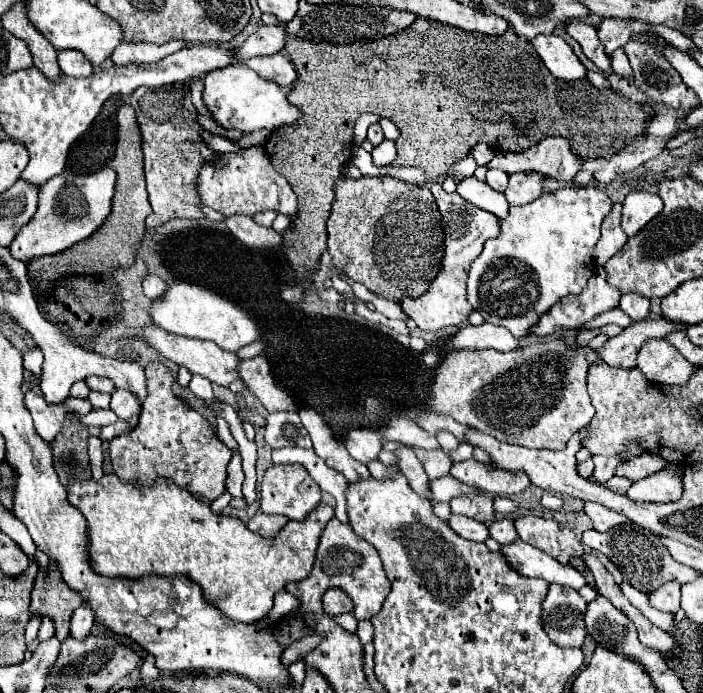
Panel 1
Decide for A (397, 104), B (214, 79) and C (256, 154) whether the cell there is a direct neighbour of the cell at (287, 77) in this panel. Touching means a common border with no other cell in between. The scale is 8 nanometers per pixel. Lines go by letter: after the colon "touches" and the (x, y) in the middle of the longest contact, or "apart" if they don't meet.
A: touches (294, 68)
B: touches (264, 78)
C: apart

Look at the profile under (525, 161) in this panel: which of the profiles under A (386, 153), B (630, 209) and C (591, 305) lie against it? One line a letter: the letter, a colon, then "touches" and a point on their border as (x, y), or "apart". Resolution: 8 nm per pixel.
A: apart
B: apart
C: apart

